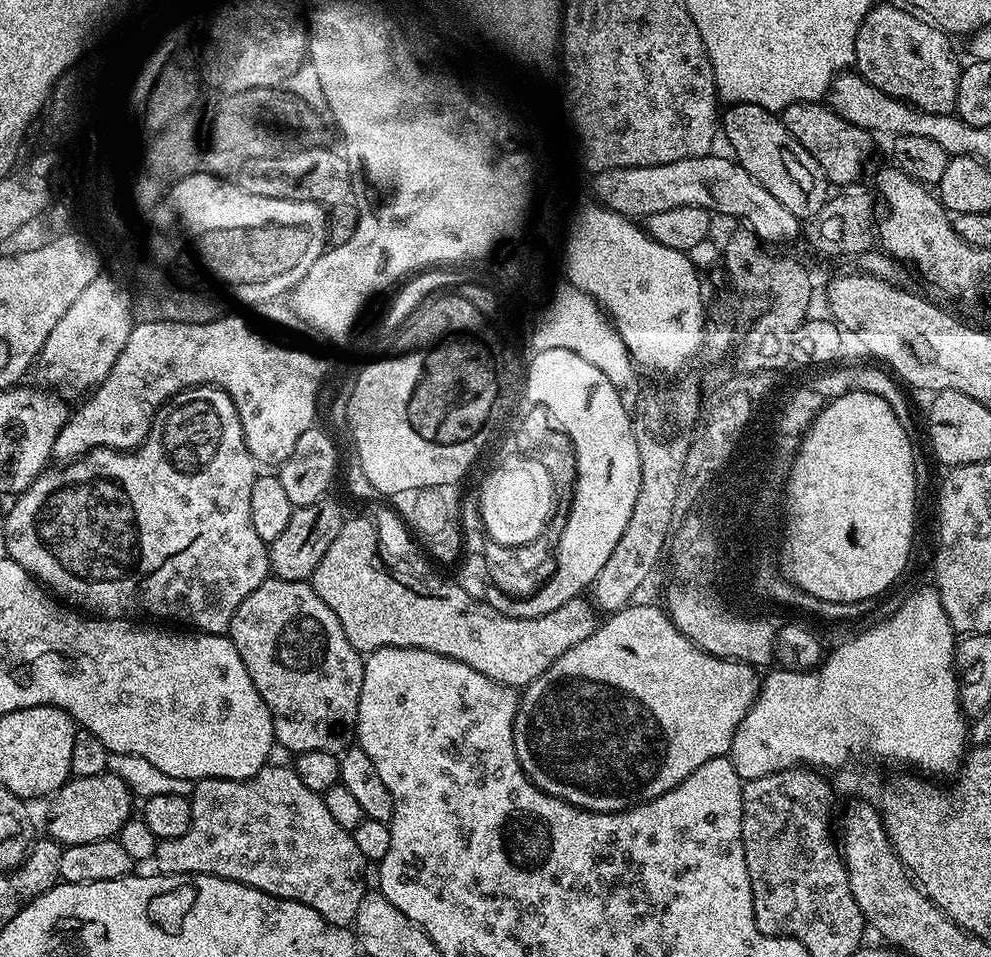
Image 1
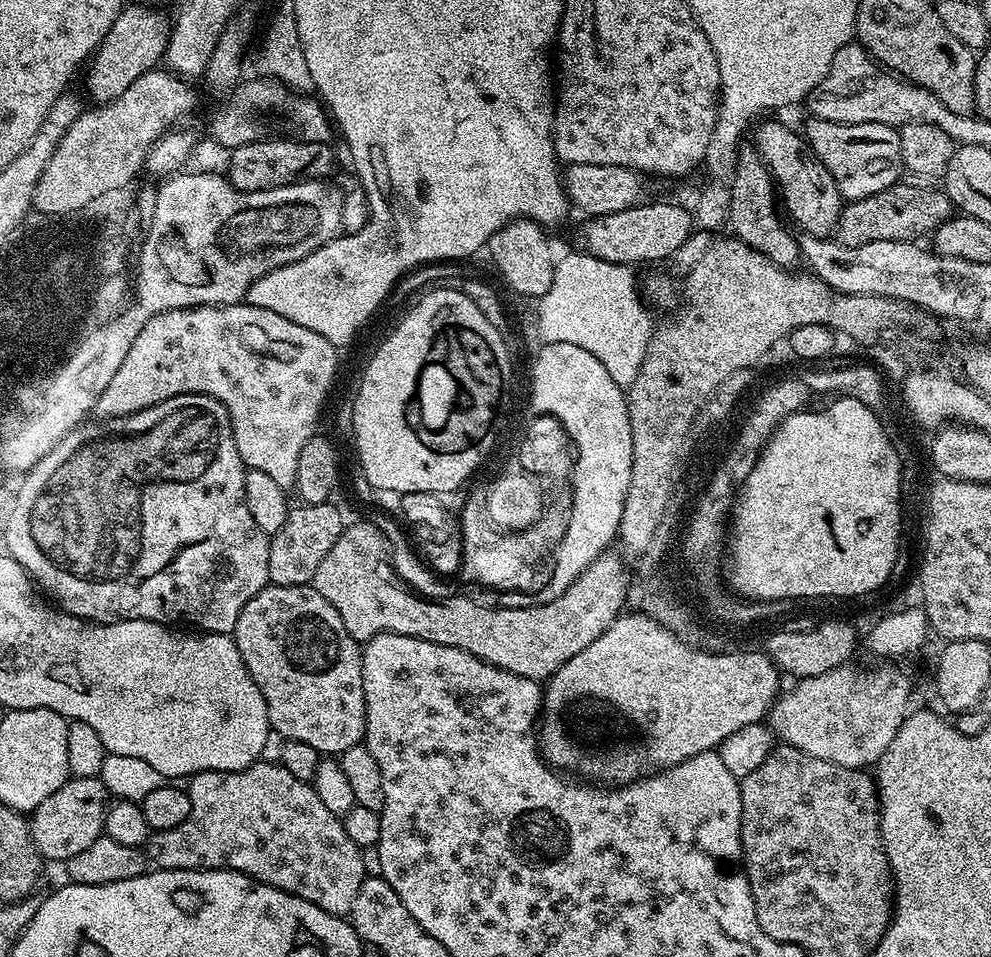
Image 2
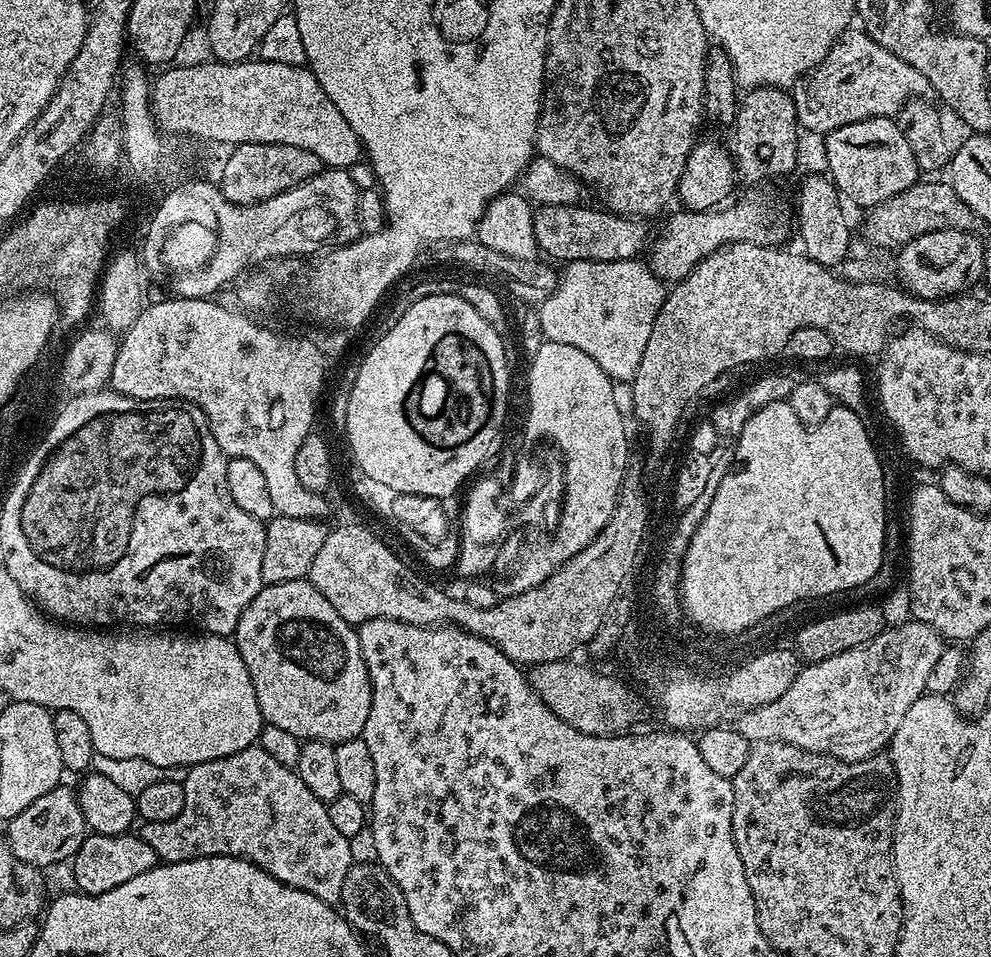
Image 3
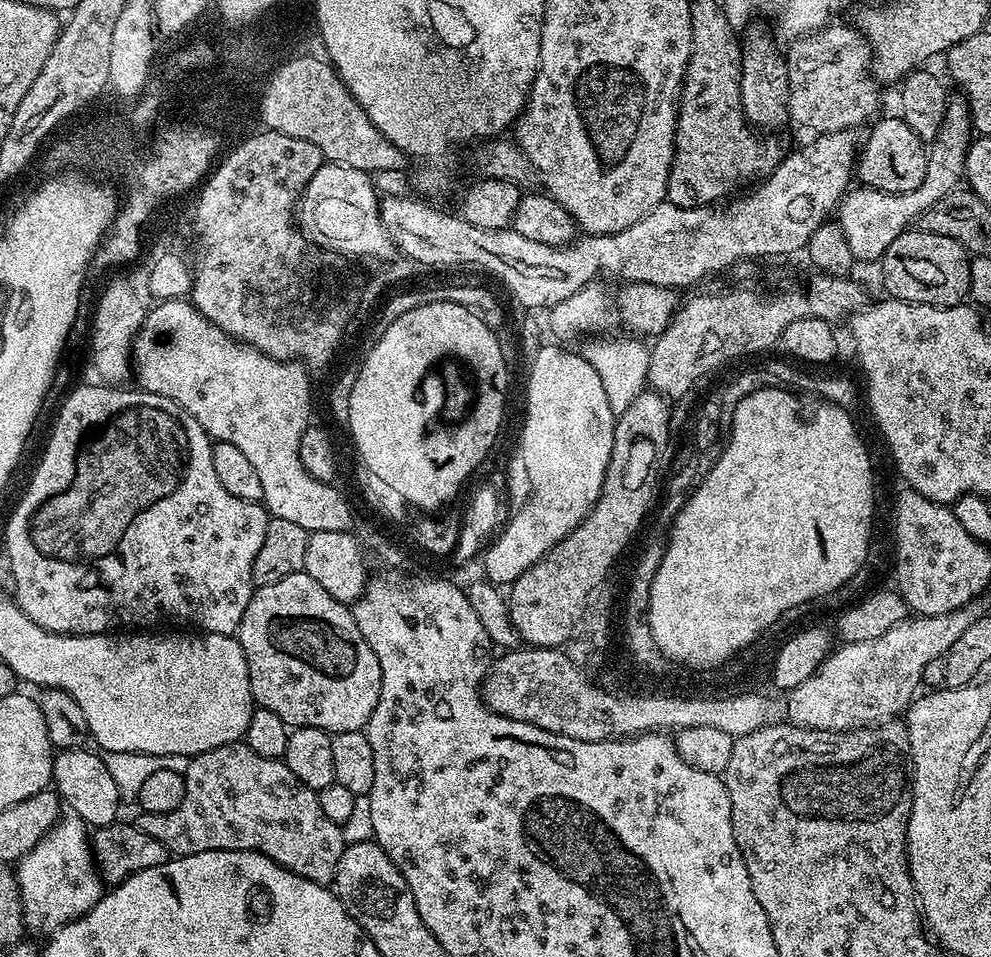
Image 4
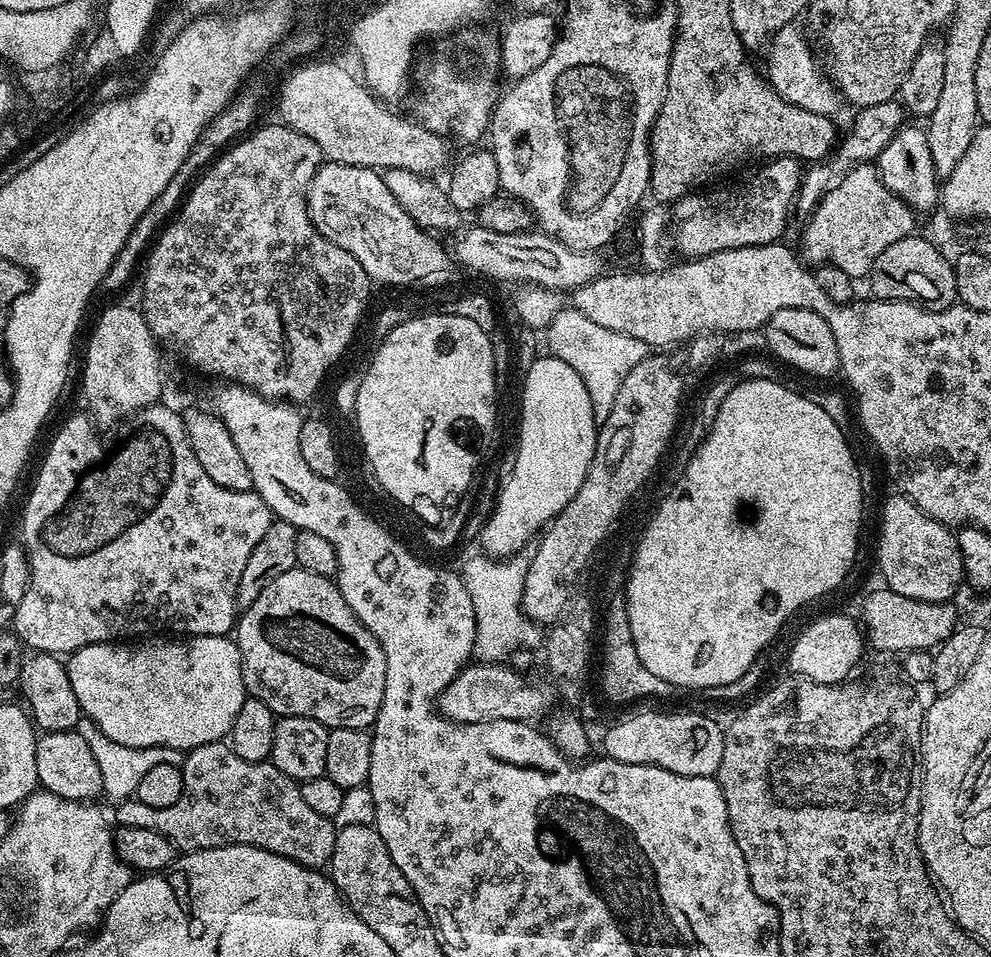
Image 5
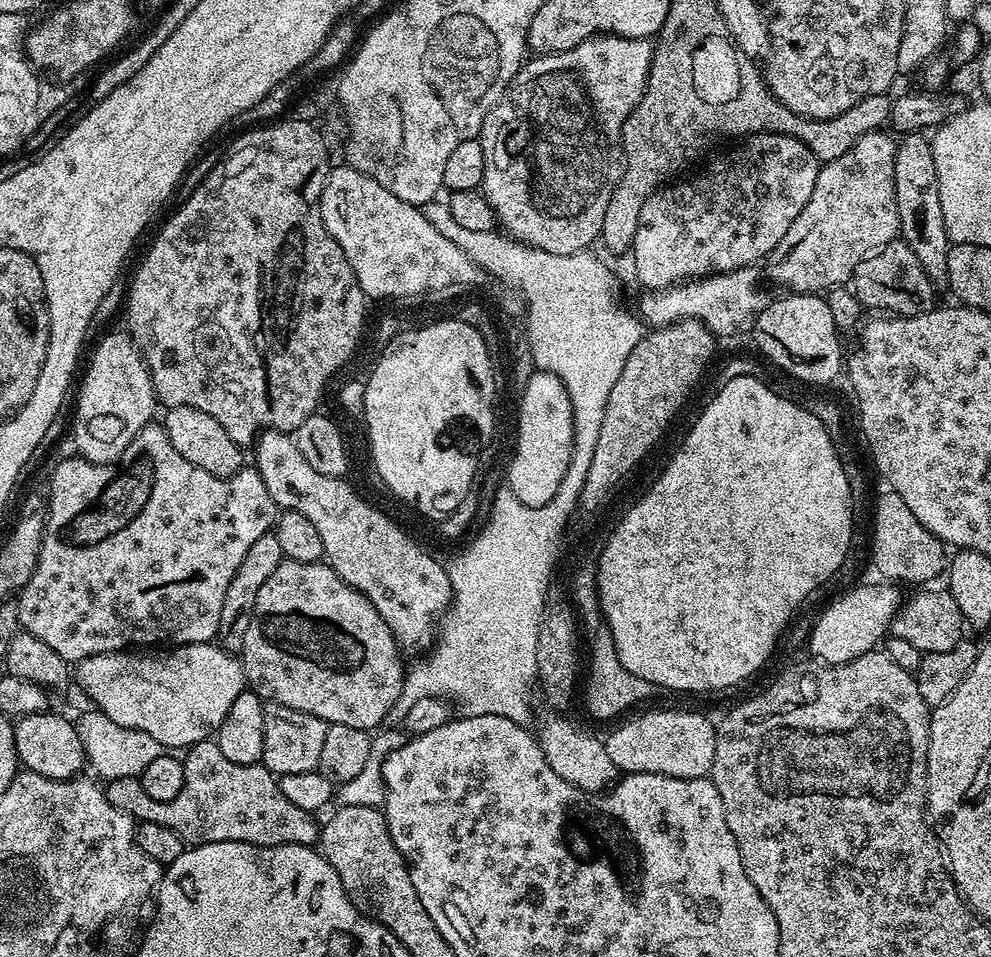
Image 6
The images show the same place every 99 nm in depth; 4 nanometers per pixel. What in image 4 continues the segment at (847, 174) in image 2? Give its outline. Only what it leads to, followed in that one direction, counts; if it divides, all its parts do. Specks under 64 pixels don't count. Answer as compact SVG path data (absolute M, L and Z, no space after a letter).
M892 116L885 120L877 119L871 125L873 128L868 132L868 141L865 144L863 141L859 149L854 172L865 188L877 188L883 192L909 192L922 186L922 178L926 178L928 149L925 141L920 140L904 120Z

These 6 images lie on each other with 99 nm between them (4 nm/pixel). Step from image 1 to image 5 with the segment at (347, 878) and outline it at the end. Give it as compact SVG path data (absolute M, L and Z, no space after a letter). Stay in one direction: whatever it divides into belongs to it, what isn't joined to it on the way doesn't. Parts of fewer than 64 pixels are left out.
M217 742L191 749L187 753L183 769L182 798L178 798L174 806L155 808L146 806L146 802L135 798L122 800L115 805L115 823L119 826L142 826L142 830L154 830L166 837L181 853L245 844L270 850L317 870L323 869L331 861L338 831L335 823L329 817L310 810L310 806L302 799L300 784L278 771L271 762L246 762L246 758L238 758L238 754L234 754L227 743Z

